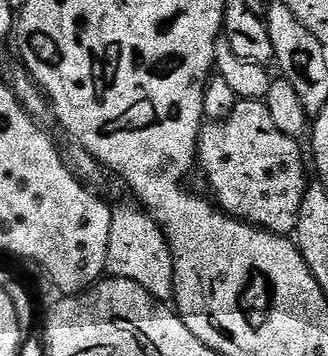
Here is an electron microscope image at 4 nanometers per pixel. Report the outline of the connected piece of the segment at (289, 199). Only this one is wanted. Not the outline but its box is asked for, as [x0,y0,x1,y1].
[198,98,310,234]

